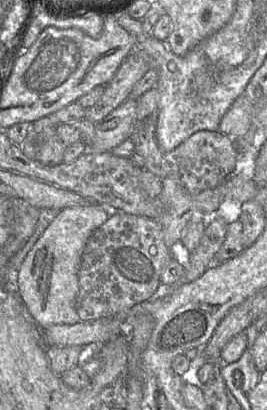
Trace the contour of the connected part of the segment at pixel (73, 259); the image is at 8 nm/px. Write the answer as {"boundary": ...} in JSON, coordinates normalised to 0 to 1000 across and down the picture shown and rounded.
{"boundary":[[[367,495],[240,507],[213,520],[94,624],[64,663],[60,715],[101,759],[161,800],[191,793],[281,790],[300,783],[281,754],[281,729],[292,712],[292,659],[318,595],[337,573],[438,515],[416,500]]]}

